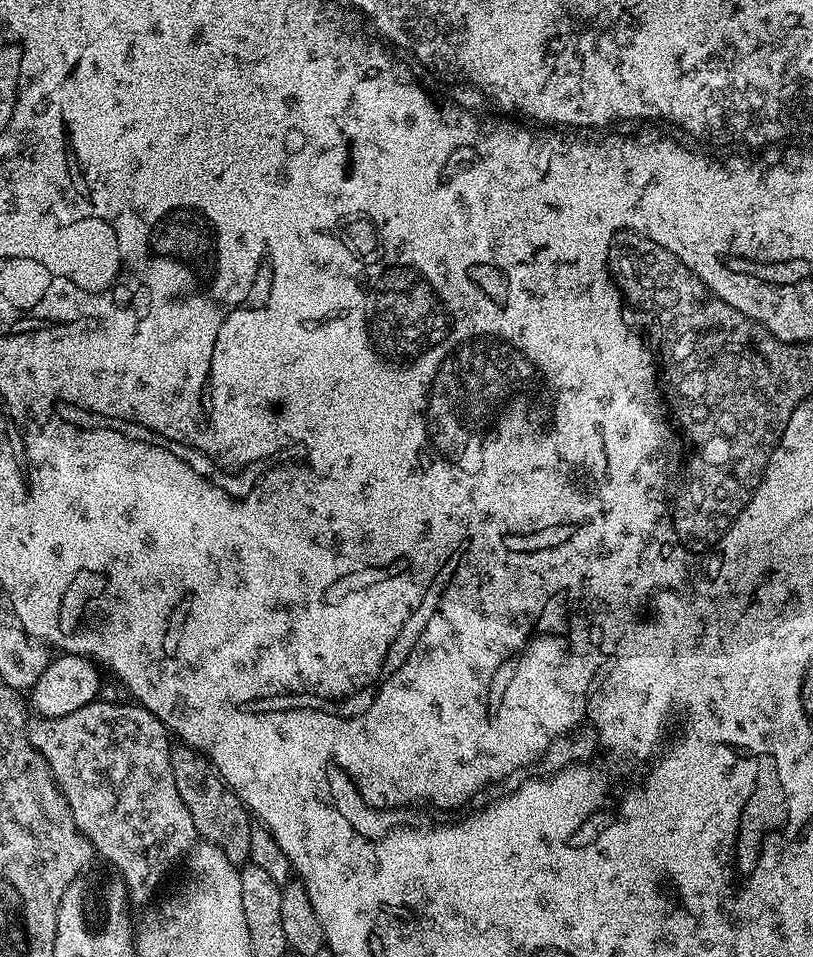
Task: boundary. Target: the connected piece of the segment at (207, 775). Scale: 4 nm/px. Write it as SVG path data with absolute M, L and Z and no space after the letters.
M176 746L172 750L172 773L174 786L178 786L178 794L182 794L182 802L186 802L190 818L194 818L197 833L207 843L218 846L218 850L222 850L222 854L226 854L226 858L230 858L233 864L243 865L250 856L250 836L254 829L254 820L244 803L216 773L212 761L195 748Z

